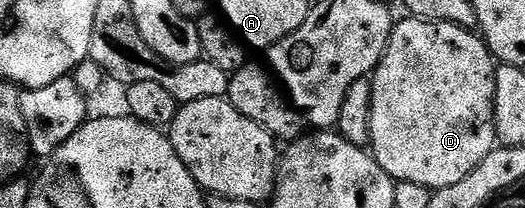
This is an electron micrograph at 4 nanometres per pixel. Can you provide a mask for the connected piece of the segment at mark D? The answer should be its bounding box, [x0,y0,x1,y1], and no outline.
[370,16,496,192]

